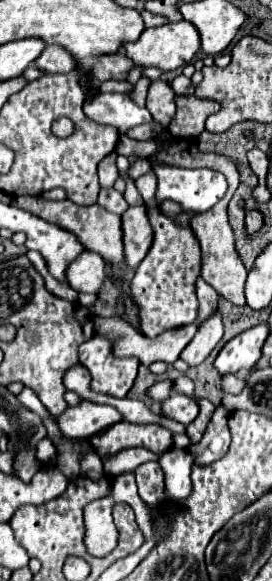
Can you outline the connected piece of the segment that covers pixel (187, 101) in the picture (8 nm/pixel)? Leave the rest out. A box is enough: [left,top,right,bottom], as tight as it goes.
[167,95,221,139]

